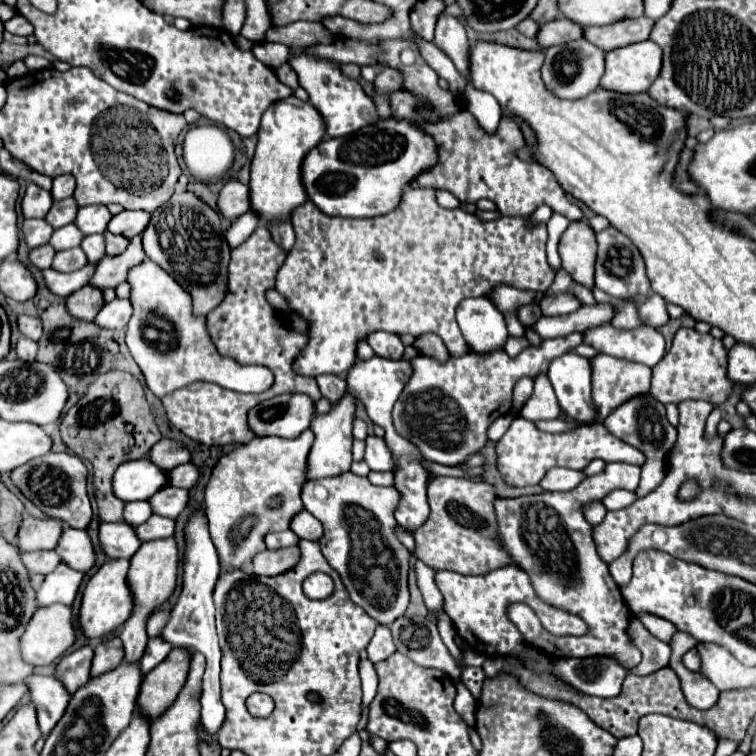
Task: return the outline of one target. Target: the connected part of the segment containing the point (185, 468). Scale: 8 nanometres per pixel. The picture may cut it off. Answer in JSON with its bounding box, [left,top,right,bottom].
[168,463,198,489]

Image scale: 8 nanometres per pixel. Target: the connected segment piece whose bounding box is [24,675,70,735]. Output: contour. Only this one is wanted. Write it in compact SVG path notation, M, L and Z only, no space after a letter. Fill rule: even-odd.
M30 675L26 681L30 701L36 707L40 731L46 735L52 731L52 725L60 719L60 713L64 713L64 705L68 705L70 693L62 687L62 683L56 677L44 677L44 675Z

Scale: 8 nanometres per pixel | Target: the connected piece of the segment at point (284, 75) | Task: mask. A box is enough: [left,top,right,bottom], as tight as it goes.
[276,63,299,90]

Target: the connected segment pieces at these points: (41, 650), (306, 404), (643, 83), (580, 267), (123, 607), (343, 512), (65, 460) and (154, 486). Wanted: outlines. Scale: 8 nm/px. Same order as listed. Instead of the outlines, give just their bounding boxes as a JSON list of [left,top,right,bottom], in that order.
[[20,605,74,665],[248,393,314,439],[600,41,662,93],[558,221,596,291],[80,559,132,639],[302,471,410,625],[10,451,92,529],[112,459,166,503]]

